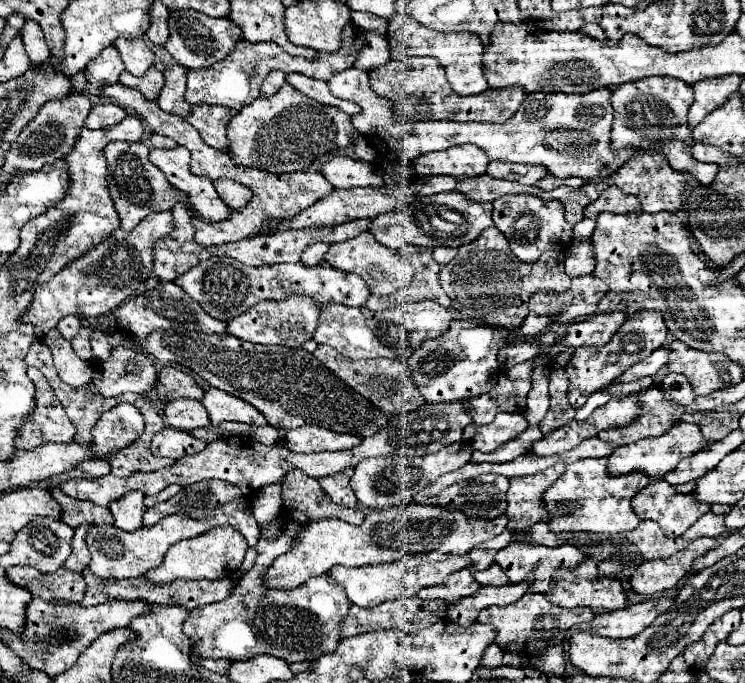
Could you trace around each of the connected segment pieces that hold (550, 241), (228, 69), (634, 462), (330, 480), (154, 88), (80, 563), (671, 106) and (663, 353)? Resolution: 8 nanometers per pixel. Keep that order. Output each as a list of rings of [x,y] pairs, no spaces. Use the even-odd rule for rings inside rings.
[[[503,195],[493,201],[493,223],[523,263],[535,263],[541,253],[563,247],[573,237],[573,225],[565,221],[563,205],[559,201],[541,201],[533,195]]]
[[[349,23],[343,29],[343,47],[337,51],[337,55],[319,53],[319,57],[315,61],[307,61],[303,57],[291,57],[277,43],[251,45],[249,41],[243,41],[243,43],[239,43],[239,47],[235,47],[233,55],[227,55],[227,59],[215,63],[215,67],[187,71],[185,99],[187,99],[187,103],[195,103],[195,105],[223,105],[223,107],[239,111],[241,107],[249,105],[251,101],[255,101],[261,95],[261,85],[263,85],[265,77],[269,75],[269,71],[273,71],[273,69],[281,69],[285,73],[297,71],[307,77],[329,81],[333,75],[337,75],[353,65],[355,55],[359,53],[361,45],[363,45],[363,29],[357,27],[355,23]]]
[[[675,423],[667,433],[663,433],[661,437],[651,437],[651,439],[641,439],[637,443],[631,443],[631,445],[623,445],[619,447],[619,451],[615,451],[609,459],[609,469],[613,475],[625,475],[633,469],[645,469],[647,475],[651,479],[659,477],[659,475],[665,475],[669,471],[673,471],[677,467],[677,463],[681,459],[687,459],[691,455],[695,455],[697,451],[703,451],[707,449],[707,439],[701,435],[701,429],[699,425],[695,423]]]
[[[347,469],[347,471],[341,471],[339,475],[331,475],[331,477],[325,477],[325,479],[319,479],[319,483],[321,483],[323,491],[331,497],[333,503],[357,509],[359,501],[355,499],[353,489],[349,487],[351,475],[353,475],[353,469]]]
[[[151,67],[147,71],[147,75],[141,75],[141,77],[135,77],[131,75],[129,71],[123,71],[121,77],[119,77],[119,83],[125,85],[125,87],[131,87],[131,89],[137,89],[143,93],[145,99],[149,101],[155,101],[159,97],[159,91],[163,89],[163,83],[165,83],[165,77],[159,69]]]
[[[81,525],[75,529],[75,537],[73,537],[73,551],[69,555],[69,559],[65,561],[65,569],[67,571],[73,571],[73,573],[81,573],[89,561],[91,561],[91,553],[87,549],[87,543],[85,543],[85,535],[87,531],[91,529],[93,525]]]
[[[643,77],[627,81],[613,89],[613,125],[611,125],[611,149],[619,151],[625,147],[637,147],[647,151],[663,151],[671,161],[673,169],[689,173],[697,183],[711,185],[719,171],[715,163],[699,163],[691,157],[693,133],[687,129],[687,111],[693,103],[691,85],[671,77]]]
[[[659,349],[655,351],[655,355],[649,355],[647,359],[635,363],[633,367],[629,367],[623,375],[619,375],[619,379],[611,381],[611,385],[615,383],[627,383],[627,381],[637,381],[641,377],[647,377],[647,375],[655,375],[665,363],[667,363],[667,355],[669,355],[669,349]]]

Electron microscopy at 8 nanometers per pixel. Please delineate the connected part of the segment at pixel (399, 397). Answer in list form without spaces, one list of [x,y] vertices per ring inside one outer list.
[[[319,345],[319,349],[315,351],[315,357],[321,363],[325,363],[351,389],[361,393],[367,401],[371,401],[375,407],[379,407],[385,413],[409,413],[413,409],[419,409],[423,403],[427,403],[423,399],[423,395],[417,391],[407,363],[401,359],[377,357],[377,359],[369,359],[369,361],[351,361],[329,345]]]

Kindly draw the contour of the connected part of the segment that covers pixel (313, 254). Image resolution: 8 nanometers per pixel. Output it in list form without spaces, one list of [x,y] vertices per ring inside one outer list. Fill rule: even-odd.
[[[317,243],[317,245],[311,245],[303,255],[301,255],[301,263],[305,263],[307,267],[317,267],[317,265],[323,265],[323,255],[327,253],[329,245],[327,243]]]

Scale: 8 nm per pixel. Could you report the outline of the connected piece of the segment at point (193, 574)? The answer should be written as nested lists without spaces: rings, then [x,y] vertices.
[[[215,527],[205,535],[199,535],[189,541],[179,541],[175,547],[171,547],[165,555],[165,561],[155,569],[149,571],[145,577],[151,583],[171,583],[175,579],[223,579],[233,575],[247,551],[247,541],[235,527]]]

